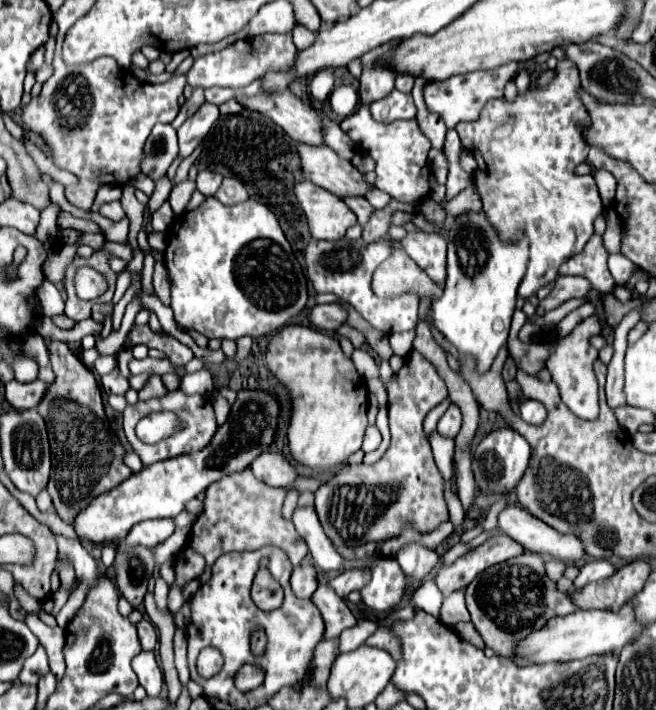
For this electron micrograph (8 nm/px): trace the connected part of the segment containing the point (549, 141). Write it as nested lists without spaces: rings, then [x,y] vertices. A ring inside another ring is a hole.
[[[564,59],[558,61],[556,71],[556,77],[546,89],[528,89],[526,95],[518,95],[514,103],[506,103],[506,99],[490,99],[484,105],[478,121],[462,121],[456,125],[462,145],[474,153],[480,165],[474,175],[474,183],[482,195],[488,223],[492,225],[492,229],[496,229],[496,235],[504,243],[516,243],[520,239],[528,241],[528,269],[518,287],[518,295],[524,301],[528,301],[534,293],[538,293],[544,285],[552,283],[558,277],[558,267],[562,261],[582,251],[582,247],[594,233],[594,219],[604,209],[594,177],[574,175],[574,167],[586,161],[588,155],[588,145],[584,143],[578,127],[590,121],[584,105],[580,105],[580,99],[576,95],[576,89],[580,85],[578,69],[572,61]]]

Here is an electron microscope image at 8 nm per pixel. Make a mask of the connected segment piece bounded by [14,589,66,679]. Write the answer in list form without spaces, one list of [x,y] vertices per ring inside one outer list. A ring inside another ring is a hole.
[[[14,589],[14,595],[22,603],[22,607],[28,611],[28,615],[24,619],[28,629],[32,629],[32,633],[38,637],[40,645],[48,653],[50,671],[56,675],[56,679],[62,679],[64,677],[64,655],[62,655],[62,649],[64,649],[64,637],[66,637],[64,629],[44,625],[40,621],[40,617],[38,617],[38,609],[40,607],[36,607],[36,601],[32,597],[26,597],[22,589]]]

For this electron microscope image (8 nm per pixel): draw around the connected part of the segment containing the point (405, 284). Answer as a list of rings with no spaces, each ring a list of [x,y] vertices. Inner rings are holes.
[[[398,241],[394,243],[394,253],[384,261],[372,279],[372,289],[378,297],[396,297],[404,291],[416,291],[420,297],[430,295],[432,299],[440,297],[442,287],[438,287],[414,261],[402,251]]]

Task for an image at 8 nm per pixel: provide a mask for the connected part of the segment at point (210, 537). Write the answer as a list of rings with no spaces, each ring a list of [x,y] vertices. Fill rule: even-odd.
[[[250,469],[222,477],[205,490],[204,511],[198,515],[192,527],[190,547],[206,559],[206,565],[212,567],[216,559],[232,551],[256,551],[264,545],[276,545],[289,556],[293,566],[299,565],[308,554],[305,541],[298,535],[294,525],[280,517],[282,501],[286,491],[264,485],[252,477]]]

